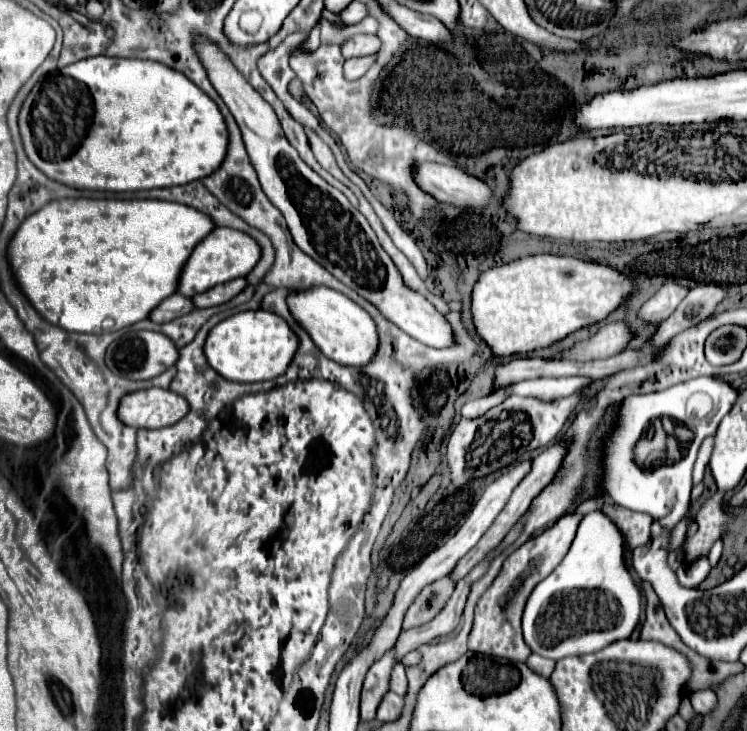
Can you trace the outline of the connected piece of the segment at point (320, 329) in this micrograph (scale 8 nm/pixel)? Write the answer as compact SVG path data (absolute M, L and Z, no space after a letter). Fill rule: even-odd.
M312 287L308 291L288 295L288 307L328 359L346 367L366 367L374 359L380 345L376 323L360 305L350 301L346 295L328 287Z

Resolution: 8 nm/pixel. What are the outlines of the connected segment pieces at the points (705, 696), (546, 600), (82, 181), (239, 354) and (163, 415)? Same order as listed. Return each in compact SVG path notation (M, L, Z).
M692 693L692 707L698 715L708 715L718 707L718 697L716 693Z
M602 511L588 513L560 565L532 591L524 617L524 641L548 659L596 653L602 647L628 639L642 613L642 593L624 561L624 537Z
M104 55L76 61L38 81L22 105L20 135L28 159L50 179L98 191L186 185L212 175L228 149L228 129L220 109L184 73L156 61Z
M242 311L218 323L204 345L206 359L212 369L230 381L268 381L286 373L298 351L298 337L288 323L270 311Z
M152 387L126 395L120 401L120 419L136 429L160 429L178 423L188 413L188 401L162 387Z

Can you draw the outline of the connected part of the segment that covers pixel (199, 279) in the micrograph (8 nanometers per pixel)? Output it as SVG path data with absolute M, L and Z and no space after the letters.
M216 227L200 245L196 245L194 253L190 255L188 263L184 265L178 293L186 295L186 297L194 297L216 285L228 283L238 277L246 277L260 261L260 255L262 255L262 247L252 237L248 237L248 233L236 231L230 227Z

